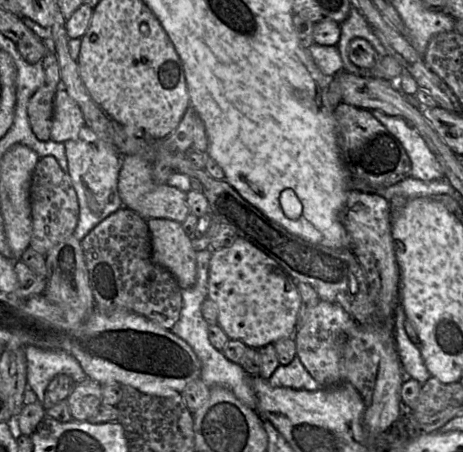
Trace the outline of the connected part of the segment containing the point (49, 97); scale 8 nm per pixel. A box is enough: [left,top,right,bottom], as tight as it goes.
[27,84,57,141]

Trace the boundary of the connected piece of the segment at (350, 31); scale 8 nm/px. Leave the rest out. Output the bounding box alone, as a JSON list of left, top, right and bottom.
[337,6,388,77]

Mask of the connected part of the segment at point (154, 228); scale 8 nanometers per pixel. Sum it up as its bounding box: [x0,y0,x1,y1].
[147,218,196,290]

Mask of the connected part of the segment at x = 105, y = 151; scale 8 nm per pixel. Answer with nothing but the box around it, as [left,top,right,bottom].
[64,125,123,241]

